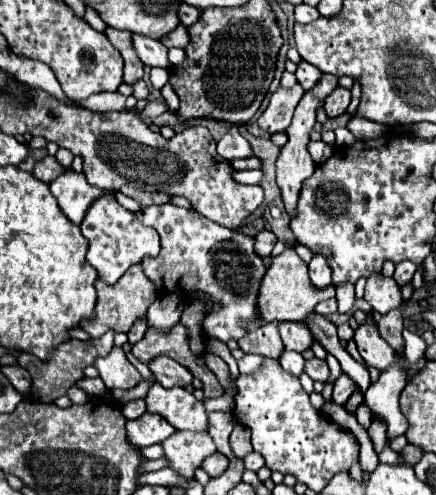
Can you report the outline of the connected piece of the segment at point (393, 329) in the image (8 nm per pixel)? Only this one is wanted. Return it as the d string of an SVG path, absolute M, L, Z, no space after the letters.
M392 310L392 312L384 314L378 320L378 332L380 332L380 336L388 344L392 344L394 350L400 350L404 346L402 330L404 330L404 318L402 318L402 312L400 310Z

